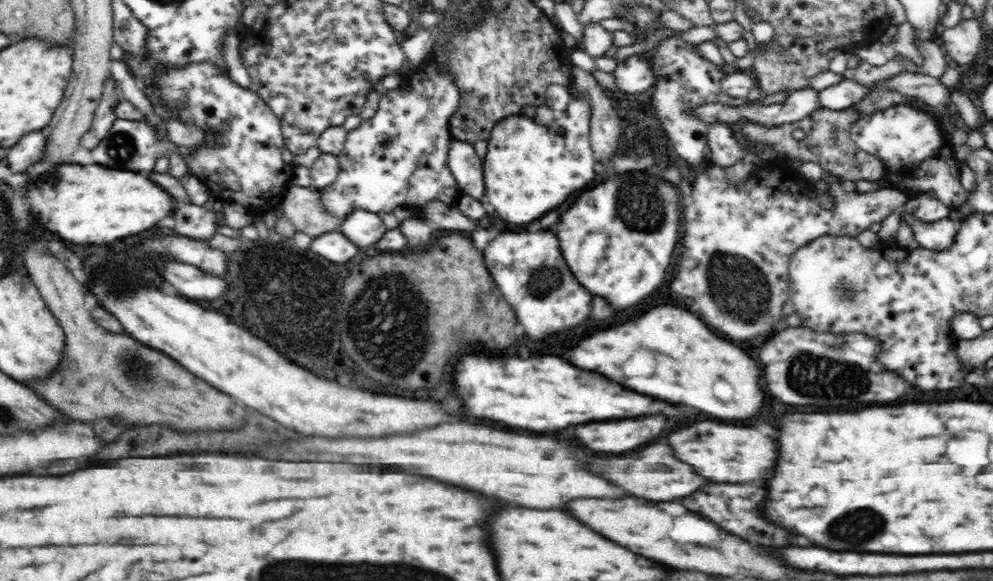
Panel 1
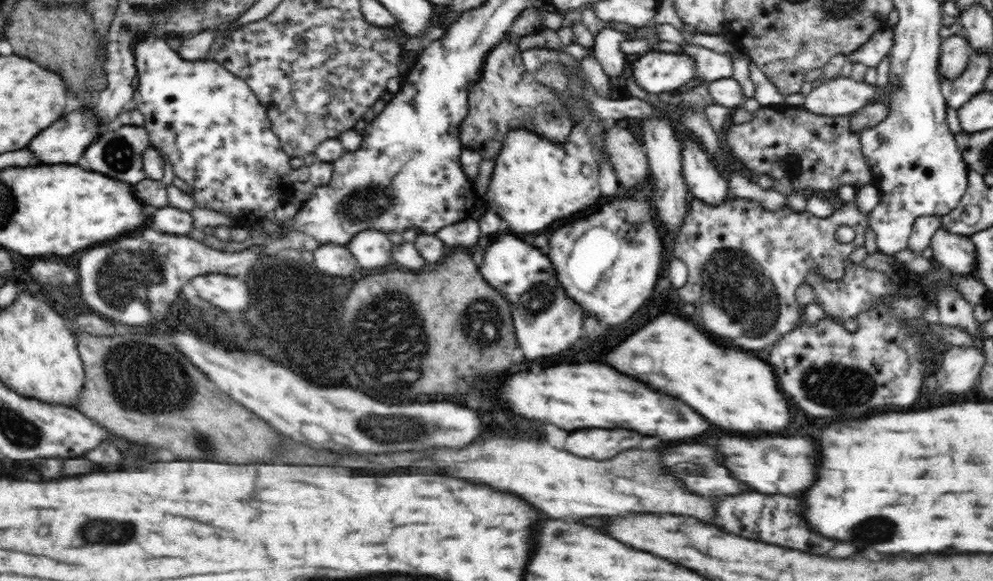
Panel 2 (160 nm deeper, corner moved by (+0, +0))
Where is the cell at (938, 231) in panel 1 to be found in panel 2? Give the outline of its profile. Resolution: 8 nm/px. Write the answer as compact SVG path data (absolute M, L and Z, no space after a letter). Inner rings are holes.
M940 228L930 238L930 247L933 250L933 258L938 260L942 267L950 269L950 272L966 276L966 272L974 269L974 243L970 237Z

